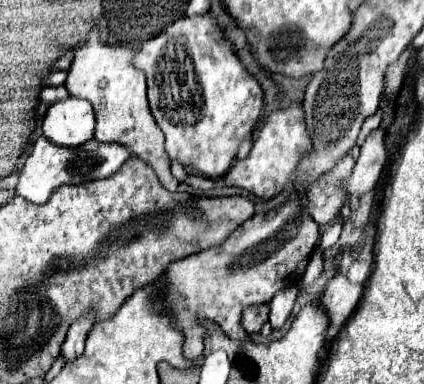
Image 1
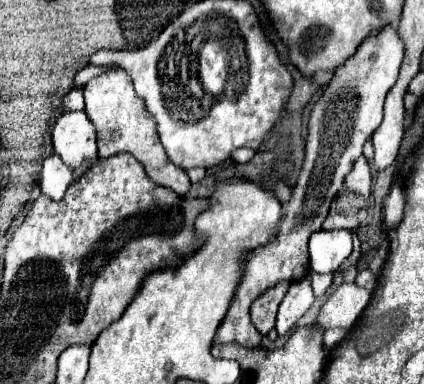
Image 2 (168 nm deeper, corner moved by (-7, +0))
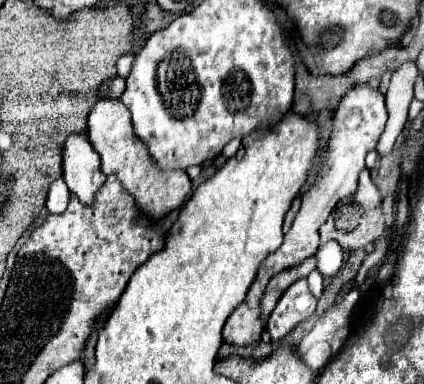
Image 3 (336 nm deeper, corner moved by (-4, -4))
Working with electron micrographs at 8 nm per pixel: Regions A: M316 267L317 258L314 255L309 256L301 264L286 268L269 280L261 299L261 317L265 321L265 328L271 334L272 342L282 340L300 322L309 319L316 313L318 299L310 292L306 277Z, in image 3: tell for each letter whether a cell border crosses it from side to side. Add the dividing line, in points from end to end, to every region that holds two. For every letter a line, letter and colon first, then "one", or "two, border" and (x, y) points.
A: two, border (306, 277), (297, 279), (280, 296), (265, 322)

